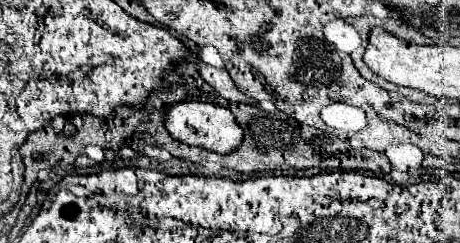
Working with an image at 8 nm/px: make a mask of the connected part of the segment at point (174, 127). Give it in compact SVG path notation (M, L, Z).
M203 101L177 103L169 107L165 115L165 127L173 139L221 155L233 153L243 143L243 129L239 129L235 115L227 107L219 107L215 103L203 103Z

